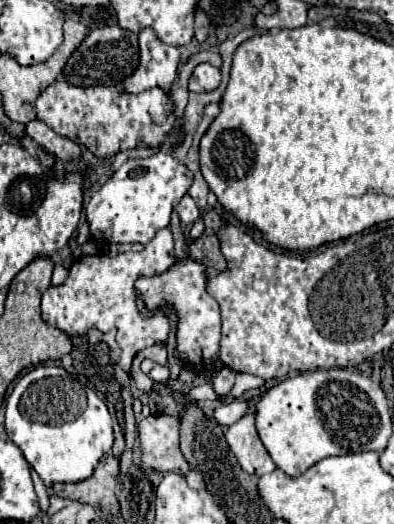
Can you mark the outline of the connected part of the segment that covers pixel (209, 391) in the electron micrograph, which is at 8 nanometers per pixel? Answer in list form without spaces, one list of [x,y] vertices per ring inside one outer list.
[[[205,382],[203,386],[197,386],[197,388],[191,388],[191,392],[187,394],[191,400],[199,402],[199,400],[218,400],[221,399],[213,390],[213,384],[211,382]]]

